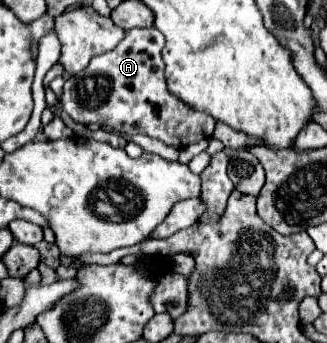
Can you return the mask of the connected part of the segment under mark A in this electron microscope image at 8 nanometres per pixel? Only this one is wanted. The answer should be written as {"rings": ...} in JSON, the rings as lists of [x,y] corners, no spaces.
{"rings":[[[132,28],[124,40],[110,52],[94,56],[84,72],[66,78],[62,90],[64,110],[82,124],[100,124],[122,138],[146,134],[162,140],[172,148],[184,148],[212,136],[214,120],[206,114],[184,108],[166,88],[162,52],[164,36],[156,28]]]}

